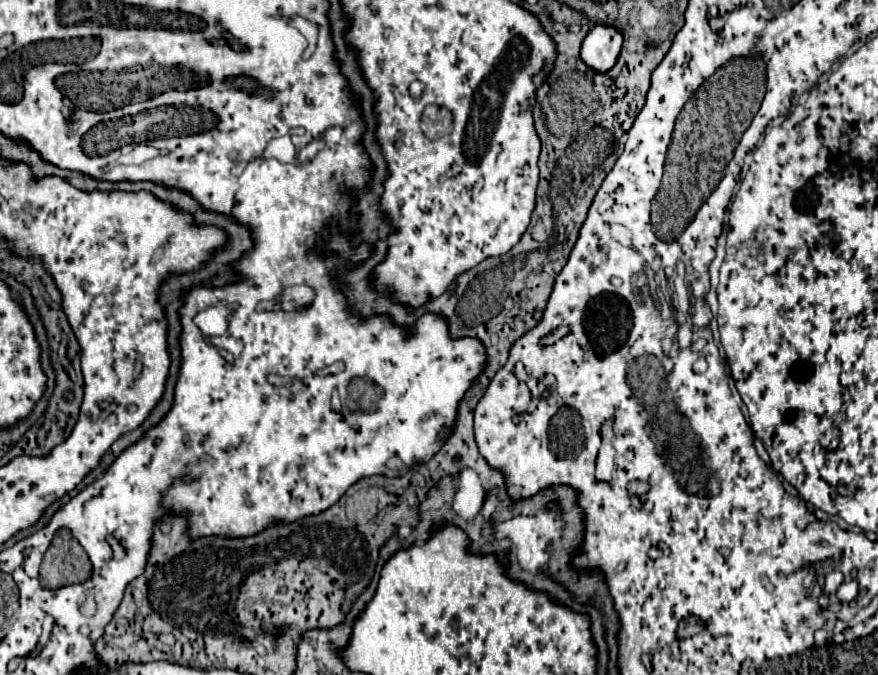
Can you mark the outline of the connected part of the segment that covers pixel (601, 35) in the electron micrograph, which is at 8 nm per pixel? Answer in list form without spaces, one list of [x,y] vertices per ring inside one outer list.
[[[596,23],[582,41],[582,61],[594,71],[608,71],[616,63],[622,47],[622,33],[604,23]]]

